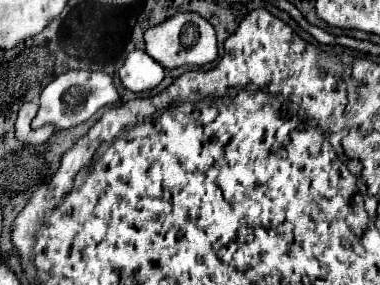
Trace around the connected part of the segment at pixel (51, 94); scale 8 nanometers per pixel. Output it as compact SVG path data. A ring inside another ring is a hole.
M69 70L57 76L47 88L41 92L41 108L33 120L33 128L43 124L55 124L57 130L67 130L75 124L89 120L99 108L111 106L119 100L119 92L113 84L113 76L105 76L105 72L89 72L89 70Z

